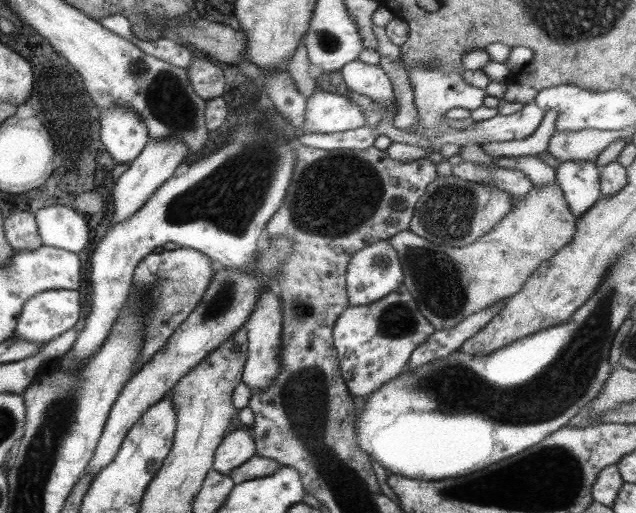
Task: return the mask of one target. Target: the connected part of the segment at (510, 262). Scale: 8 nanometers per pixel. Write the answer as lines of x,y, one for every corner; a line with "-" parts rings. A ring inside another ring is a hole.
557,184
532,187
487,234
469,246
431,246
411,231
389,238
402,268
402,285
413,292
419,313
434,331
453,328
467,316
519,292
538,266
571,243
576,219
-
453,274
453,276
433,276

